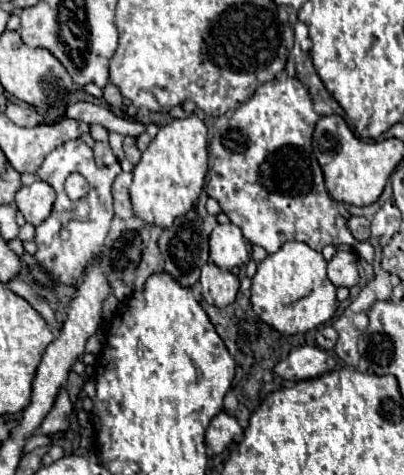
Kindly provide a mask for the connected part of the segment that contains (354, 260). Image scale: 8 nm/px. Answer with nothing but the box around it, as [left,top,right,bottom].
[328,251,360,287]

